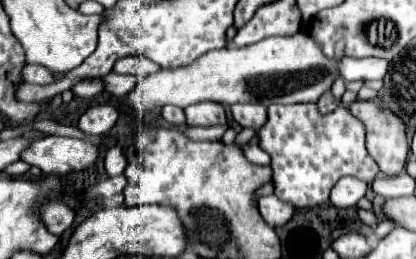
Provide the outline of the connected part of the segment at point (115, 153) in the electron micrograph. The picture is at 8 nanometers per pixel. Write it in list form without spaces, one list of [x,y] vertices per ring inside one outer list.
[[[113,146],[109,148],[107,156],[105,156],[105,170],[109,176],[117,176],[117,174],[123,174],[127,162],[125,162],[125,152],[119,148],[119,146]]]

